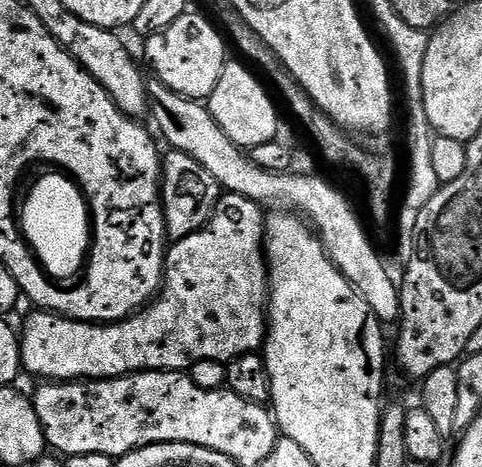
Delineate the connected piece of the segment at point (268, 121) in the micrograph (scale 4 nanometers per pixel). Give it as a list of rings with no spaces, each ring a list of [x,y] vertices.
[[[246,62],[243,63],[224,63],[223,72],[217,81],[217,89],[213,89],[209,100],[209,110],[217,125],[225,129],[225,133],[236,145],[250,149],[257,145],[265,145],[280,134],[279,115],[275,112],[275,103],[271,100],[270,93],[263,88],[264,80],[259,80],[254,75],[256,72]]]

